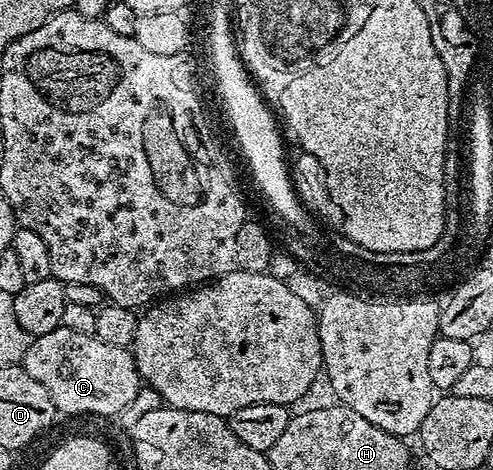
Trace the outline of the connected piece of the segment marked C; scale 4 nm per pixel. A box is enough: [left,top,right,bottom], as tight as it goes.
[23,325,143,415]

